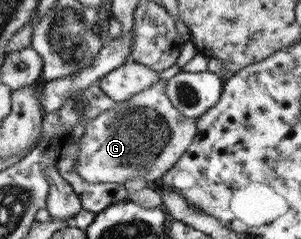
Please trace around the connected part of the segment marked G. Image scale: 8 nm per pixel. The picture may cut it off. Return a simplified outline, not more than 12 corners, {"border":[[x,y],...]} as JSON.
{"border":[[156,81],[87,122],[72,172],[158,182],[196,131]]}

